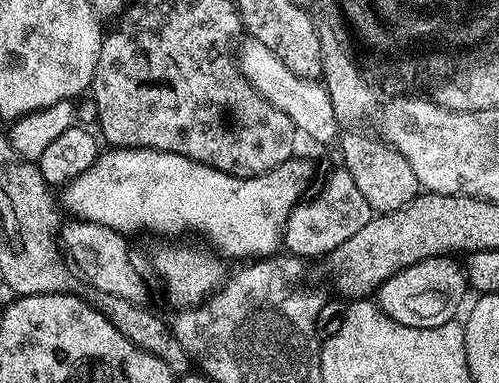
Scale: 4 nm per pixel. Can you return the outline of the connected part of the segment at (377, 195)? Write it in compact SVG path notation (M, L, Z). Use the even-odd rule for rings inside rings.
M345 132L339 134L338 146L340 145L340 153L344 156L343 168L353 177L355 186L362 191L373 214L393 213L404 209L422 192L418 175L414 175L410 163L406 163L402 154L393 149L387 140L380 141L379 136L372 135L369 141L364 141L367 134L363 132L360 137L348 137Z

